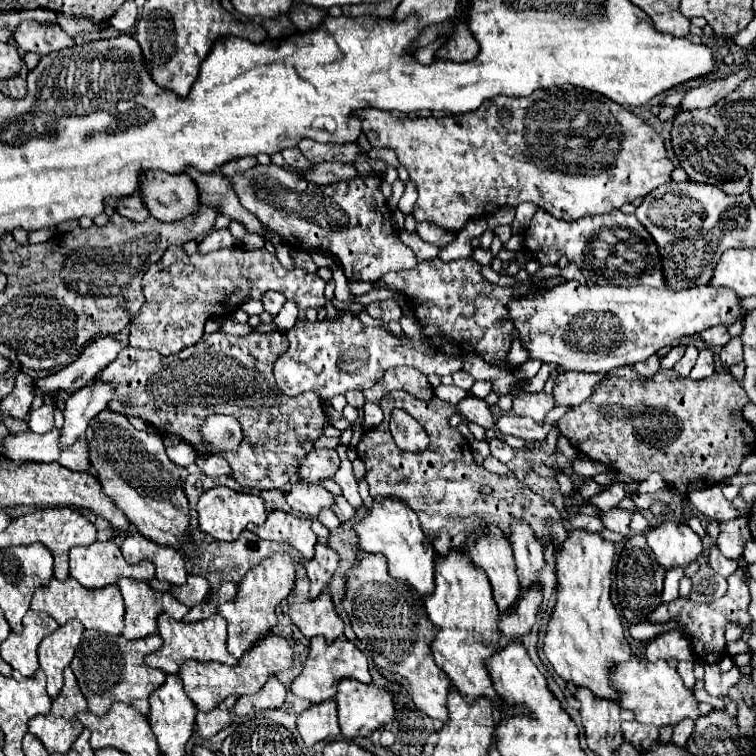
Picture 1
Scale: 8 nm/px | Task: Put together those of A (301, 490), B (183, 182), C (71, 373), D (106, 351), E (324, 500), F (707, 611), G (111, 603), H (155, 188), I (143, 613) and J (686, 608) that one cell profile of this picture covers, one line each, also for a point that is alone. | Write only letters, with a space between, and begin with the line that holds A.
A E
B H
C D
F J
G
I

